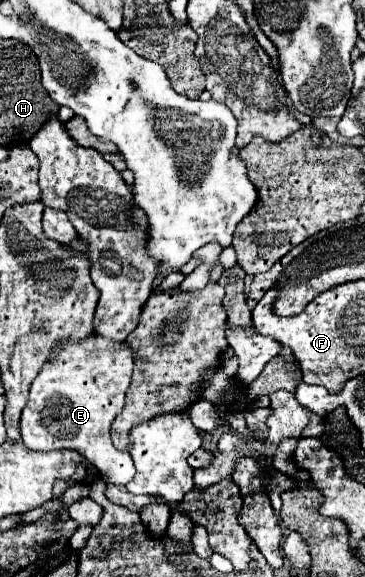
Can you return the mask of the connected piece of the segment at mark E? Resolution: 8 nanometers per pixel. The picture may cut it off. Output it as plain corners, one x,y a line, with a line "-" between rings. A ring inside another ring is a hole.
91,334
83,342
65,344
53,352
57,356
45,362
31,384
29,400
21,412
21,440
29,450
77,450
101,470
107,484
127,484
135,474
135,466
129,454
121,454
113,446
109,430
111,422
123,410
125,392
131,382
131,348
127,342

